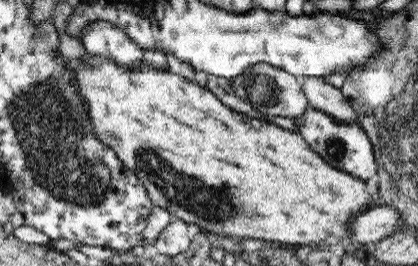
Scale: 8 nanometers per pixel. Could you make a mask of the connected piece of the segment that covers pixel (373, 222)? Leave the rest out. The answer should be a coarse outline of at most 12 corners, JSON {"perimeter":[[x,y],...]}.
{"perimeter":[[375,204],[353,220],[353,240],[371,246],[401,232],[402,214]]}

